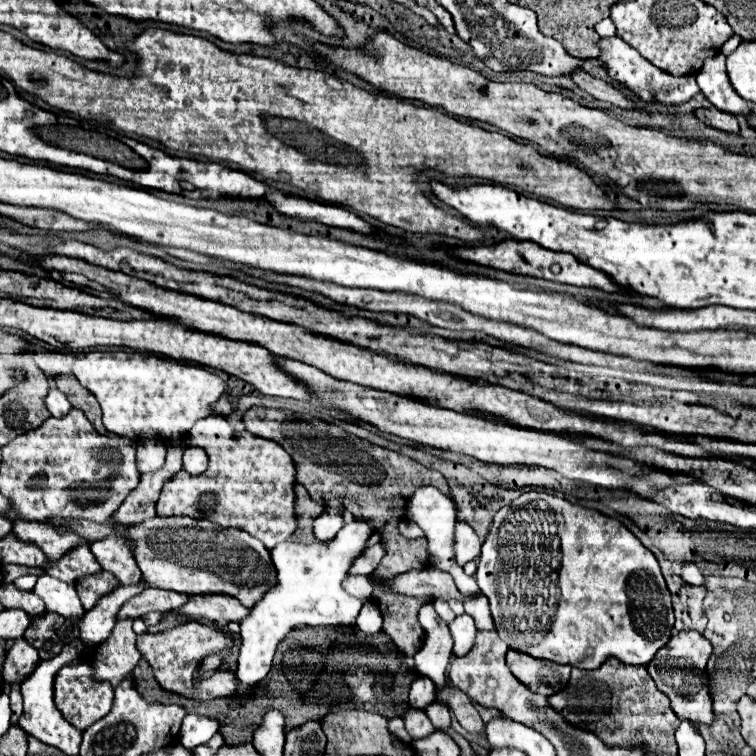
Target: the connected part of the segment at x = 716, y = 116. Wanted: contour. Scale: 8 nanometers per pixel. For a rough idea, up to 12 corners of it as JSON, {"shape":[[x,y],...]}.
{"shape":[[698,108],[706,126],[738,134],[738,120],[718,108]]}

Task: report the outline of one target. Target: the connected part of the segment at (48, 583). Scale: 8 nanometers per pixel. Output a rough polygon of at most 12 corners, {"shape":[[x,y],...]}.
{"shape":[[40,576],[34,590],[48,612],[84,616],[74,584]]}

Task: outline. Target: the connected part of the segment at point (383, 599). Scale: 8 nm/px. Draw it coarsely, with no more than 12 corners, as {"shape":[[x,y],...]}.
{"shape":[[374,598],[384,614],[382,630],[406,654],[416,654],[424,632],[418,610],[428,600]]}

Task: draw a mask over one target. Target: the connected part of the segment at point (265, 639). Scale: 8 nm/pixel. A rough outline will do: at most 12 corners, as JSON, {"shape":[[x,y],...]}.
{"shape":[[342,510],[312,544],[270,550],[278,584],[240,624],[236,676],[254,686],[302,626],[352,626],[342,580],[374,530]]}

